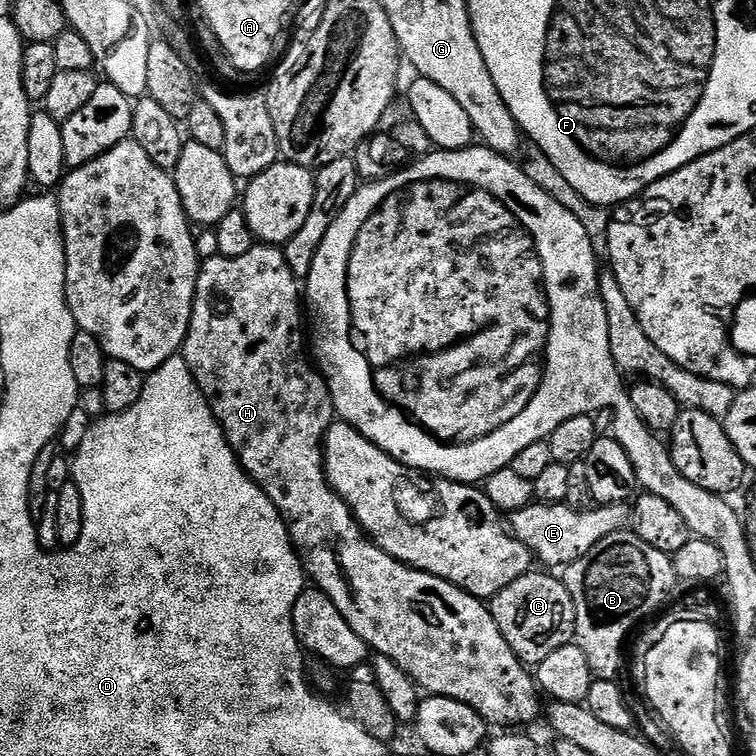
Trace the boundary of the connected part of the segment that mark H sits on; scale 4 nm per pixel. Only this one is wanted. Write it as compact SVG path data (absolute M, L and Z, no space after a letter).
M257 243L250 250L246 250L246 254L238 254L238 258L226 258L219 254L212 254L209 260L207 257L200 265L192 317L182 349L184 365L192 372L192 377L196 379L196 385L200 387L201 394L208 399L212 413L215 414L216 420L222 426L224 436L228 439L228 444L232 447L233 452L236 453L241 468L248 473L249 478L260 485L260 489L268 495L270 502L274 502L280 515L286 518L288 534L292 538L292 547L296 549L300 563L304 565L307 579L321 592L328 595L330 602L334 602L334 606L338 606L338 614L342 614L342 618L346 618L346 622L350 622L350 630L354 630L354 634L358 634L358 638L362 638L362 642L366 642L373 653L398 662L398 666L402 666L402 670L406 670L408 677L416 681L425 693L454 698L458 702L466 702L466 706L478 710L480 717L488 721L489 725L534 723L536 715L539 712L541 715L542 712L542 704L540 708L541 693L538 691L533 673L518 659L514 650L510 650L506 638L502 638L502 630L498 630L498 622L494 622L491 607L476 596L471 596L470 593L462 591L458 586L454 586L437 576L419 572L416 568L410 568L407 564L403 564L400 560L396 560L390 554L382 551L377 544L369 540L368 535L365 534L359 522L354 518L352 511L346 506L344 499L330 486L327 476L324 475L324 439L334 422L332 395L324 377L310 363L310 356L306 351L306 332L305 329L304 332L300 329L300 308L302 312L302 284L290 270L284 257L283 247L275 244Z

